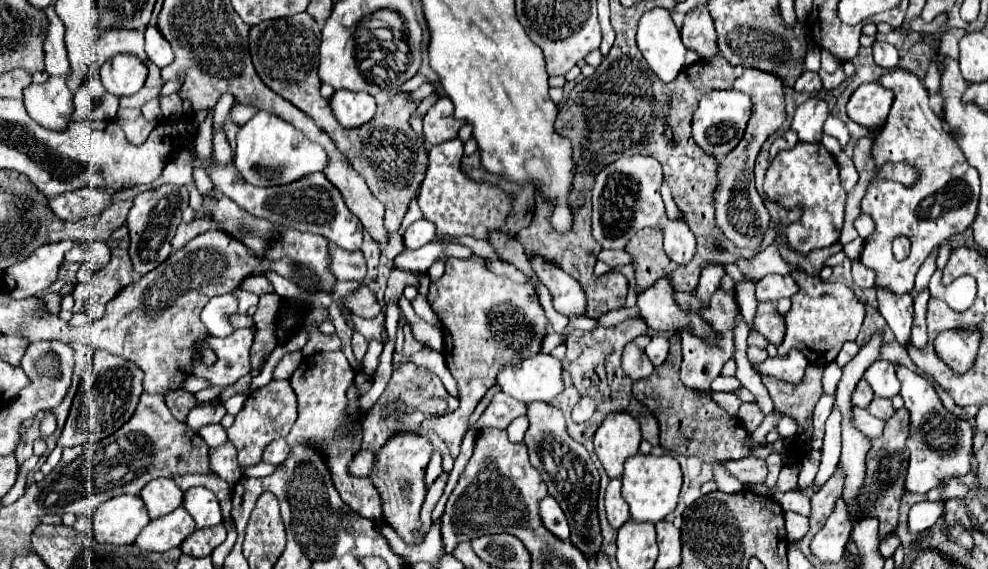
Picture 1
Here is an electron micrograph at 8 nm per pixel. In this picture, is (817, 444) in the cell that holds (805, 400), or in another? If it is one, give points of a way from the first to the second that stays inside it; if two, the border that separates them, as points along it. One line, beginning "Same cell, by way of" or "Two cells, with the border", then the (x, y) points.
Two cells, with the border (811, 449), (811, 441), (813, 437), (813, 411), (819, 399), (823, 395), (823, 392)

